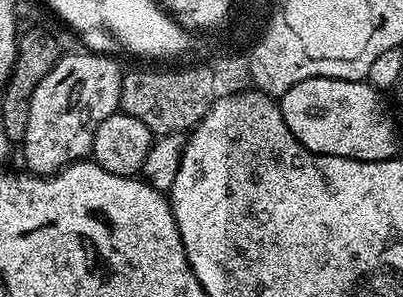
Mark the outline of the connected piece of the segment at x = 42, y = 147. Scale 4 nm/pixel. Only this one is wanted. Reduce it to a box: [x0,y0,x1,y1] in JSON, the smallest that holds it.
[21,53,124,175]

